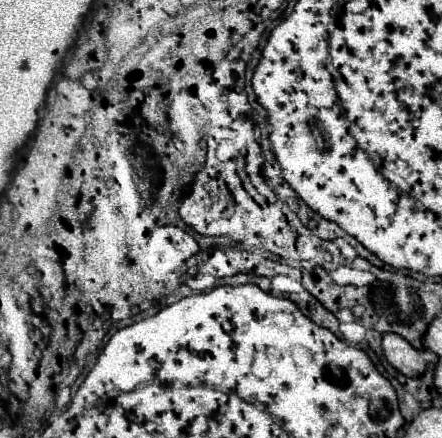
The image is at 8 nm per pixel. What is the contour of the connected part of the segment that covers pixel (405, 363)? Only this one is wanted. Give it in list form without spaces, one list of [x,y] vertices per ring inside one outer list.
[[[387,332],[381,338],[381,344],[383,344],[383,352],[385,352],[387,362],[393,368],[397,368],[403,376],[417,376],[423,372],[423,368],[425,368],[423,358],[401,336]]]

